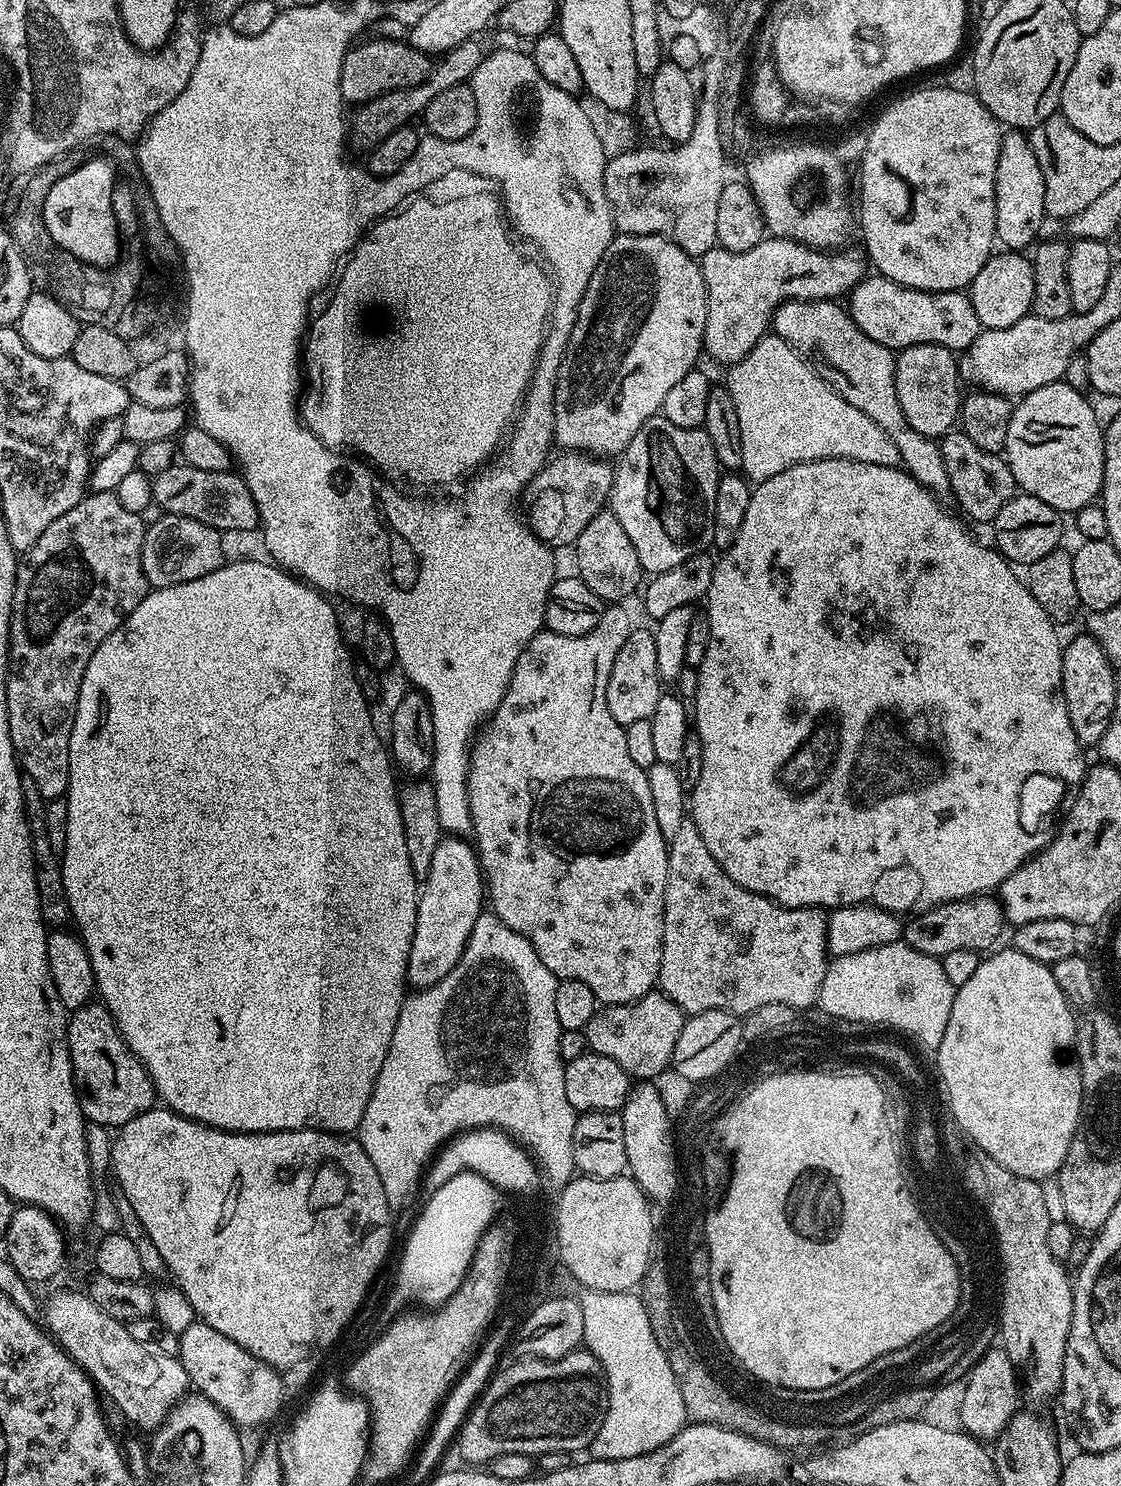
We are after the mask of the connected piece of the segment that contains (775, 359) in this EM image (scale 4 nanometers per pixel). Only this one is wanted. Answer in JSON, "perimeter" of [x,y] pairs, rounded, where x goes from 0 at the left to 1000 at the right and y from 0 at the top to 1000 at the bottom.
{"perimeter":[[[682,226],[665,241],[652,246],[648,253],[648,260],[657,276],[662,299],[661,316],[668,324],[690,322],[690,319],[698,319],[698,316],[705,314],[727,310],[761,310],[776,311],[780,314],[804,314],[801,300],[798,300],[790,289],[787,289],[783,284],[773,281],[769,276],[758,273],[758,271],[748,266],[718,240],[708,236],[696,226]]]}

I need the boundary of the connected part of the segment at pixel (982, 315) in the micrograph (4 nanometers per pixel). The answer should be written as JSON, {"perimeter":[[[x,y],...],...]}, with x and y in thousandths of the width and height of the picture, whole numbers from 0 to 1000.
{"perimeter":[[[906,168],[889,169],[881,173],[876,182],[872,182],[872,187],[869,187],[863,197],[867,201],[869,211],[872,211],[875,221],[905,219],[905,217],[921,209],[922,182],[920,174]]]}

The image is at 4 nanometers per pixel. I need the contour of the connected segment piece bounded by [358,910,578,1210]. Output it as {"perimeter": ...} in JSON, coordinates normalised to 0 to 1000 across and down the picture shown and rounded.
{"perimeter":[[[435,612],[426,618],[426,620],[423,620],[423,626],[416,634],[416,639],[409,650],[405,650],[405,653],[401,653],[401,655],[398,655],[394,661],[368,667],[361,672],[359,680],[355,682],[355,690],[351,690],[351,699],[348,699],[348,707],[344,709],[344,715],[341,715],[341,720],[337,720],[337,728],[334,728],[330,742],[326,742],[326,750],[323,750],[323,755],[319,760],[323,774],[326,774],[330,782],[334,782],[334,787],[337,787],[337,793],[341,793],[341,801],[344,801],[344,809],[351,814],[357,814],[367,809],[368,804],[376,799],[376,792],[386,779],[408,762],[411,763],[418,760],[440,758],[452,762],[465,773],[470,773],[475,780],[483,787],[484,791],[488,793],[490,791],[496,798],[502,798],[511,793],[514,783],[510,764],[516,749],[511,747],[508,741],[505,739],[505,725],[503,725],[505,714],[500,711],[498,707],[498,699],[501,692],[498,688],[498,682],[494,680],[497,662],[498,658],[495,655],[487,653],[487,650],[483,650],[483,645],[476,642],[475,635],[466,631],[466,629],[455,626],[455,623],[449,622],[442,617],[442,614]]]}

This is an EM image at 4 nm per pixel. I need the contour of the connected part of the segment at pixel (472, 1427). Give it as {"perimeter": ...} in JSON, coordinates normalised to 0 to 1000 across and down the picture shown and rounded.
{"perimeter":[[[515,908],[505,911],[497,915],[475,915],[474,914],[464,914],[459,916],[454,921],[447,920],[445,923],[436,929],[434,933],[424,945],[421,945],[417,955],[411,959],[409,964],[409,972],[410,970],[410,980],[414,983],[418,983],[418,986],[432,987],[438,984],[441,981],[444,981],[448,978],[469,978],[475,981],[482,980],[485,977],[505,977],[514,978],[517,974],[524,975],[527,972],[528,969],[533,965],[533,962],[537,960],[537,957],[541,954],[541,949],[542,948],[542,941],[541,939],[541,932],[538,929],[539,920],[533,917],[533,914],[524,908]]]}

